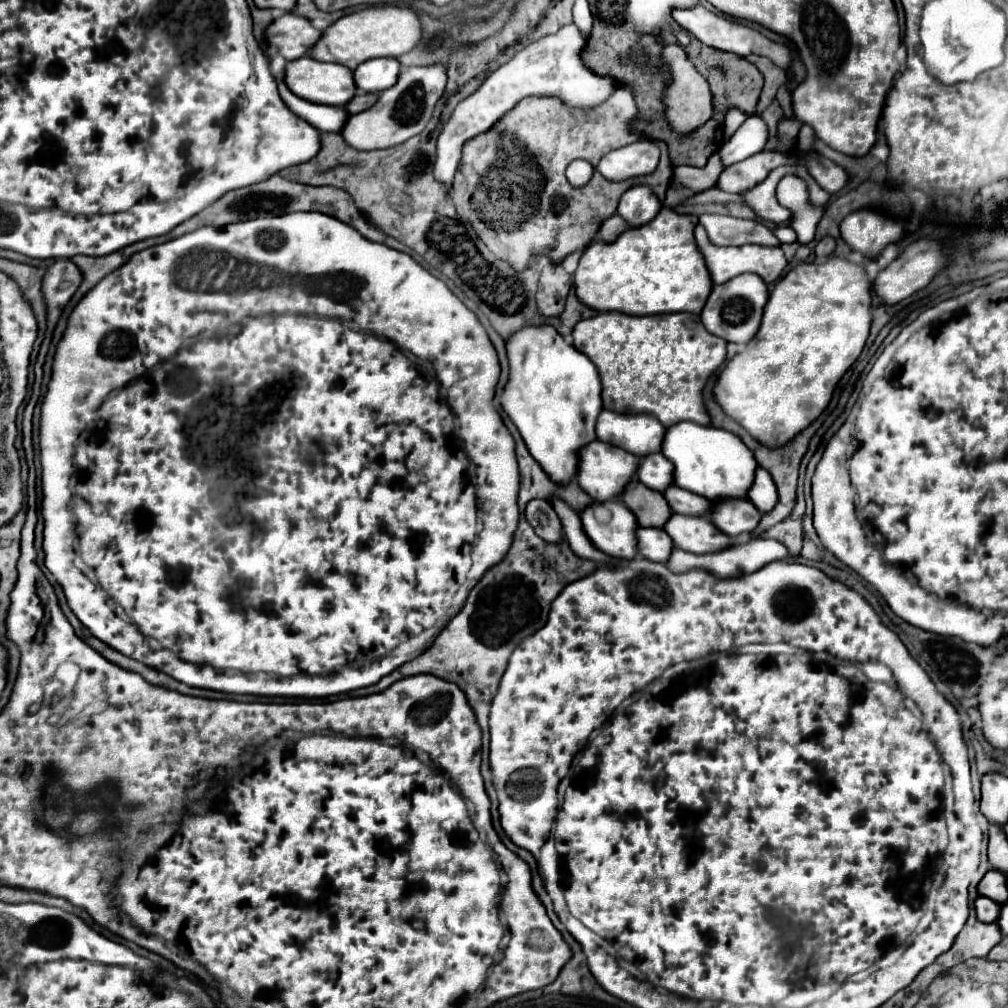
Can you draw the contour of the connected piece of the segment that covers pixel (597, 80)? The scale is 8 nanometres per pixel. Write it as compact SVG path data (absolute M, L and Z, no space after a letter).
M575 24L563 26L557 34L545 36L521 52L517 52L507 64L503 64L499 70L495 70L487 82L481 84L477 92L467 96L463 102L457 104L451 120L445 124L439 140L437 140L437 160L435 160L435 178L443 184L453 184L455 172L461 162L461 148L463 144L489 130L505 112L509 112L521 98L527 96L557 96L565 104L575 108L595 108L597 104L605 102L613 90L613 78L611 76L599 76L585 68L581 62L581 48L583 48L583 36L579 34L579 28Z

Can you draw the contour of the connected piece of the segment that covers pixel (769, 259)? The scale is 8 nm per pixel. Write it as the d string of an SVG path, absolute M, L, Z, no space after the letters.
M697 224L697 228L695 228L695 242L697 242L699 252L703 254L703 260L707 264L707 270L711 274L713 284L723 284L723 282L727 282L727 280L731 280L731 278L735 278L739 274L745 274L745 272L753 272L753 274L761 276L769 284L769 282L775 282L781 276L781 272L783 272L783 268L787 264L785 256L779 256L779 248L761 248L761 246L751 246L751 244L741 246L741 248L713 246L709 242L709 238L707 238L701 224Z

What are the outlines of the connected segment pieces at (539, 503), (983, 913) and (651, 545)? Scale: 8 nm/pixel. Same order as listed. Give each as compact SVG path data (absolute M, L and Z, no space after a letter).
M531 500L525 508L525 518L531 522L535 534L539 534L547 542L559 542L563 540L563 528L559 522L559 516L555 514L549 500Z
M979 896L975 900L975 912L981 922L995 922L999 918L999 910L1001 910L1001 906L987 896Z
M635 530L637 536L637 550L643 558L651 562L667 562L673 550L673 542L665 530Z

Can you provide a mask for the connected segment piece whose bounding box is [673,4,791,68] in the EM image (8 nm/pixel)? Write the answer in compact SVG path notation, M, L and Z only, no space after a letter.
M701 4L695 6L695 8L677 8L673 12L673 18L675 22L691 32L695 38L699 38L703 44L711 46L711 48L719 48L719 50L725 50L725 52L733 52L737 56L749 56L749 54L759 54L759 56L769 56L777 66L781 68L787 68L789 62L791 62L791 48L787 44L779 44L779 42L773 42L769 38L765 38L761 32L745 26L745 24L739 24L727 16L721 16L721 14L713 14L709 12L707 8L703 8Z

